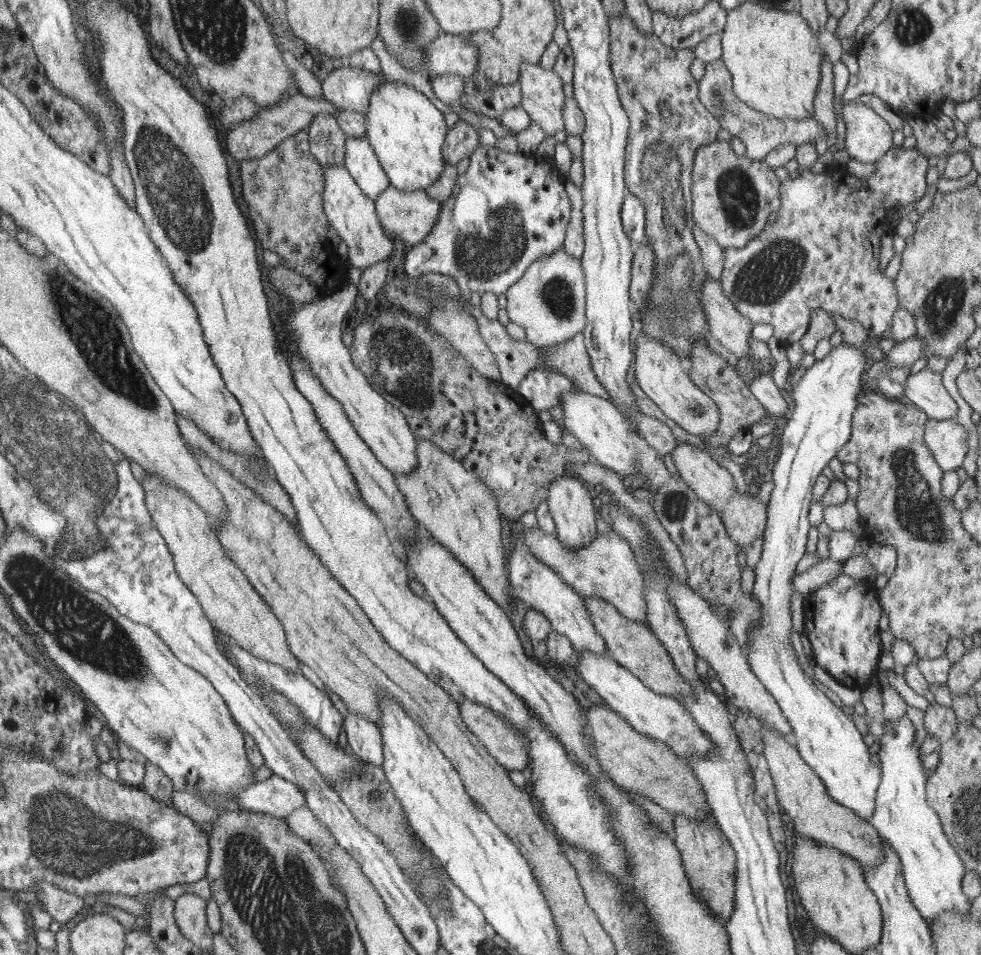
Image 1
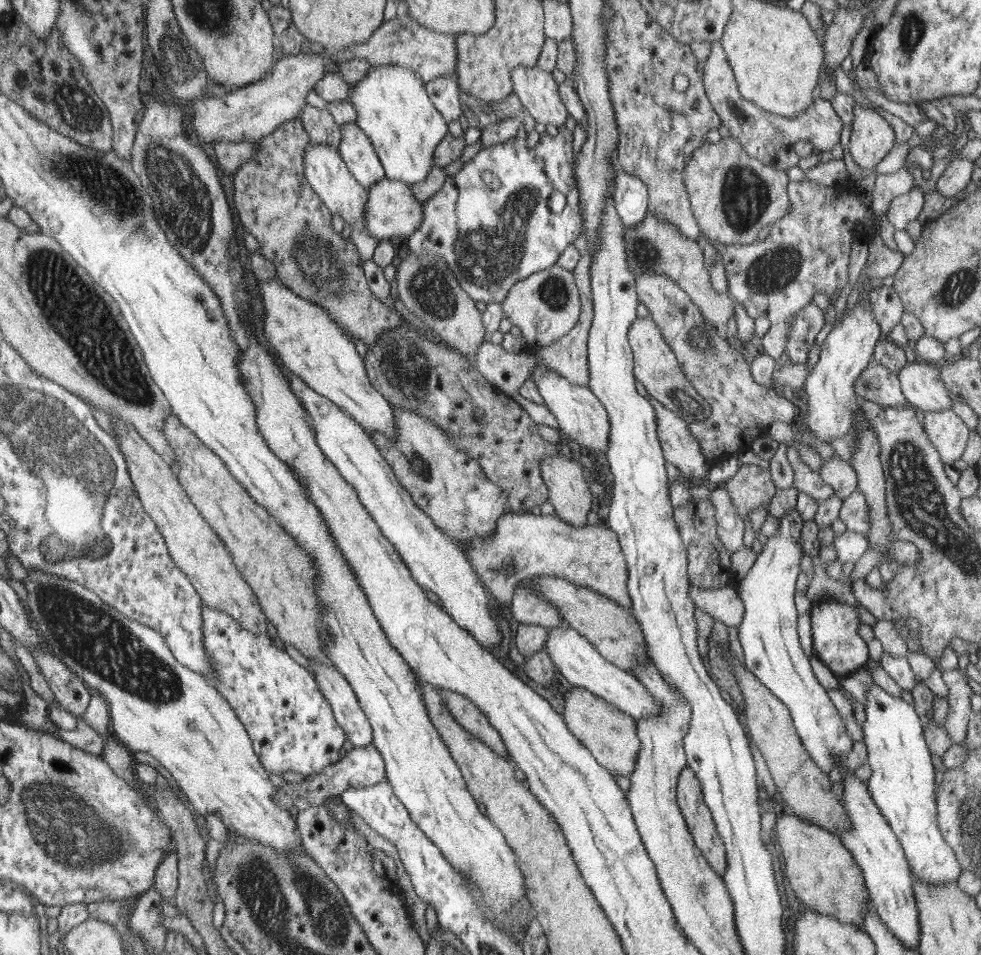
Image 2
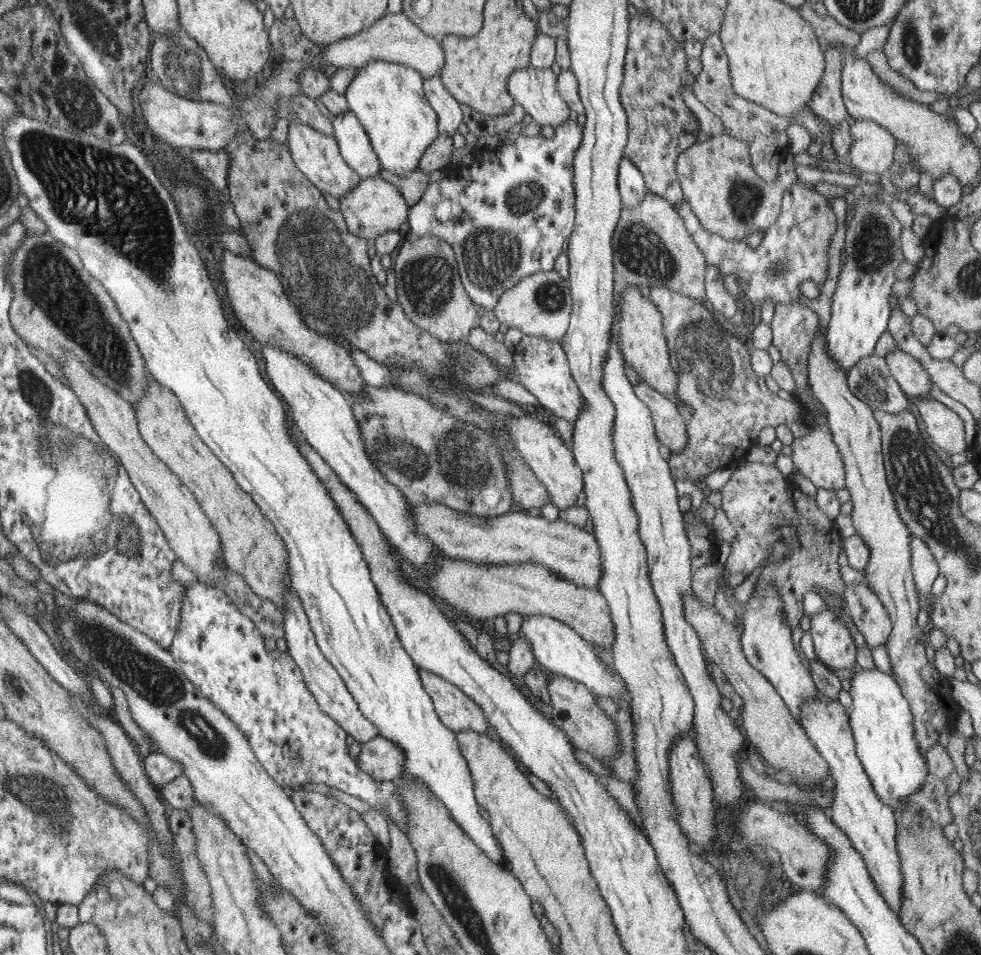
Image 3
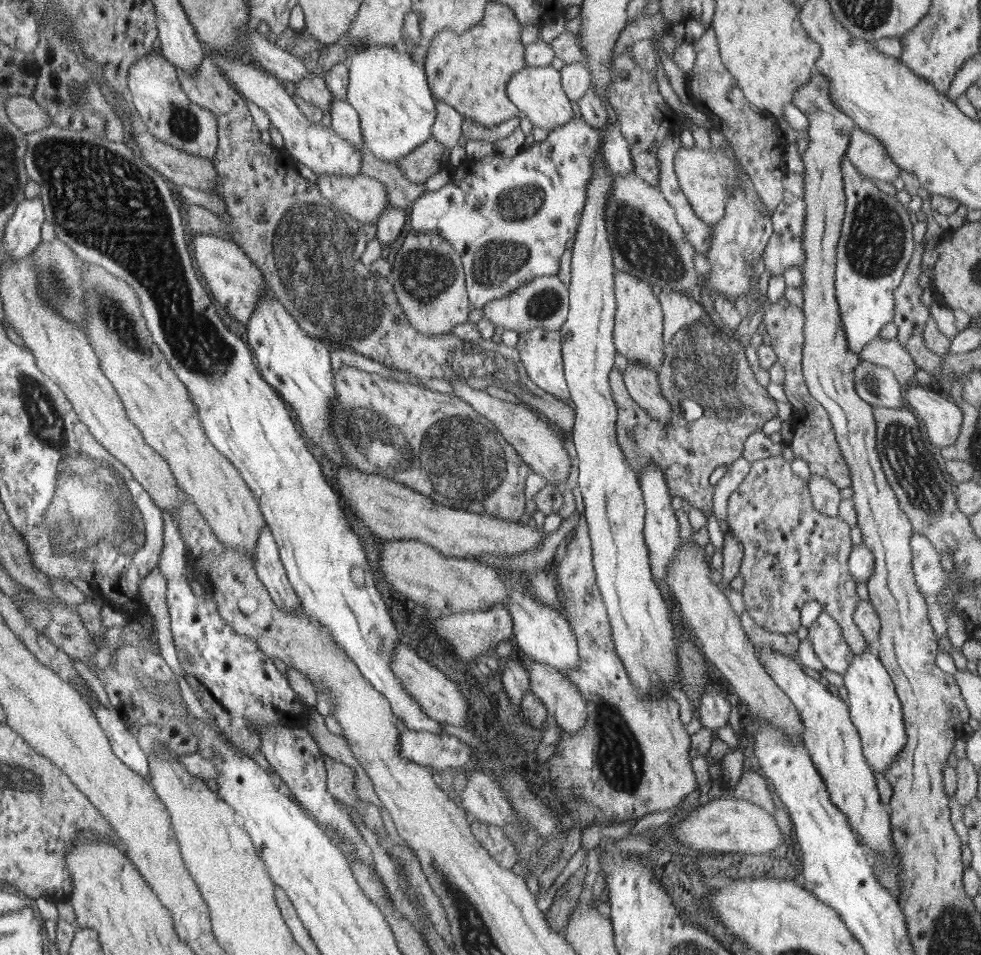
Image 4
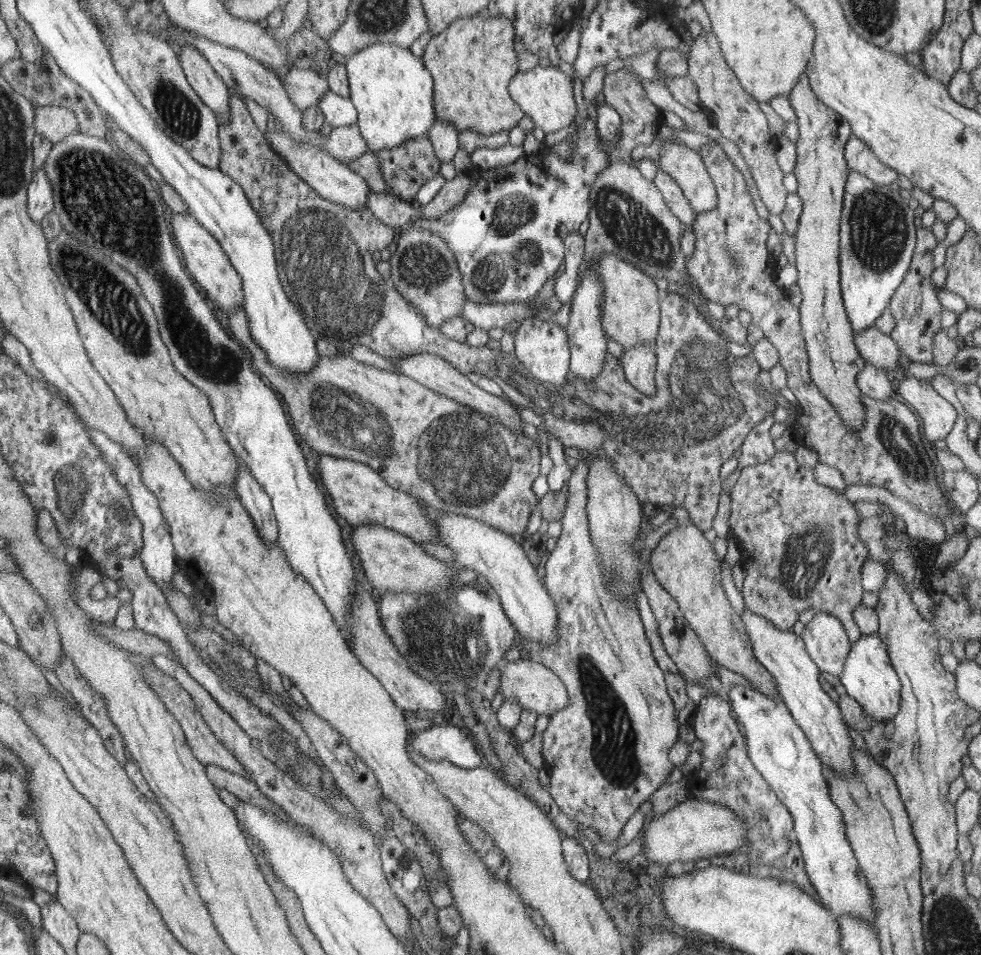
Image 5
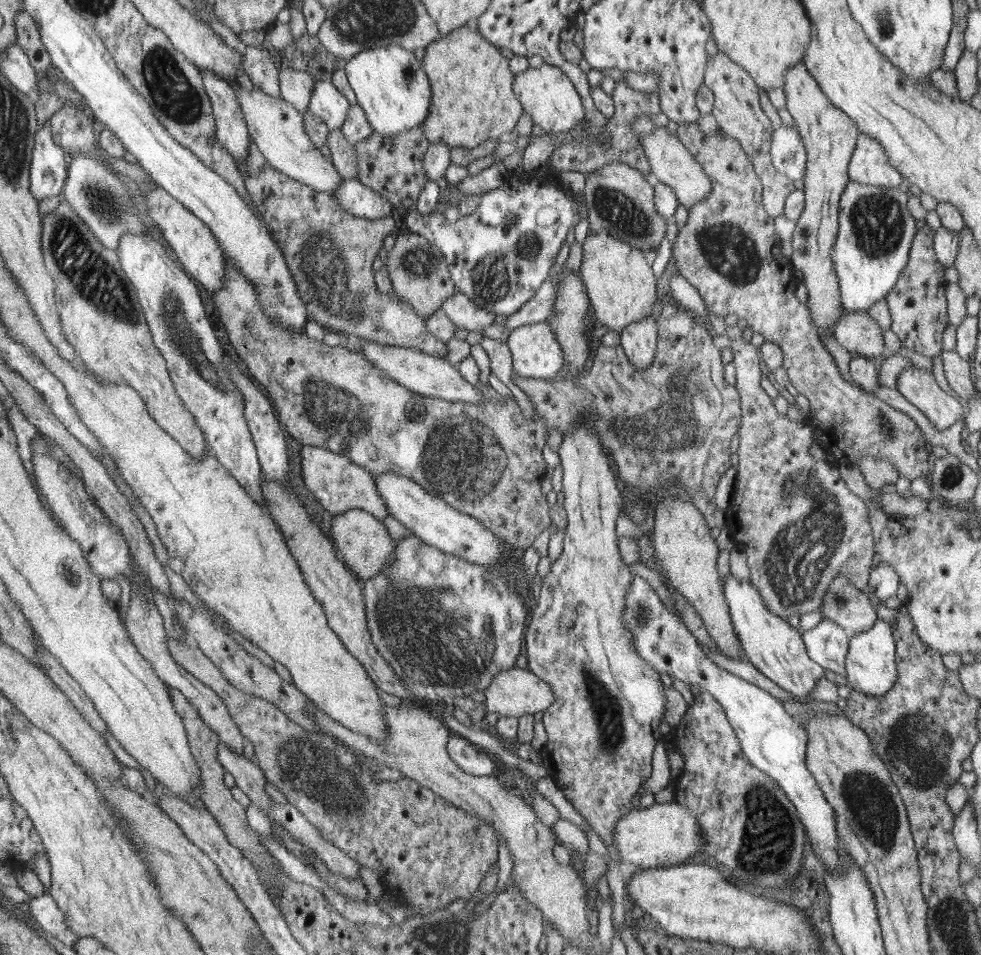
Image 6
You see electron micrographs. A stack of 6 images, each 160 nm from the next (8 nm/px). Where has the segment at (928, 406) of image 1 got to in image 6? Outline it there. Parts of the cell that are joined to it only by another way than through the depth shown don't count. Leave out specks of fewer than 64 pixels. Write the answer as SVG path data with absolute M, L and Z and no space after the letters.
M865 311L843 312L832 328L832 334L841 348L852 356L861 355L874 361L884 357L882 329Z

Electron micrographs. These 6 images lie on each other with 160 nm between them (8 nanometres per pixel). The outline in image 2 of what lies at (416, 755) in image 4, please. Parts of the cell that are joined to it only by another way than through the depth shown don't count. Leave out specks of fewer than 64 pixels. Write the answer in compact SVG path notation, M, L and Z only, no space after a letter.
M372 744L357 748L353 747L334 765L328 766L327 769L319 773L305 776L305 781L293 784L287 783L284 787L277 788L274 793L274 800L285 810L289 810L291 806L296 806L297 810L301 810L309 805L323 803L326 797L338 796L347 786L360 788L376 785L384 780L384 774L384 760Z

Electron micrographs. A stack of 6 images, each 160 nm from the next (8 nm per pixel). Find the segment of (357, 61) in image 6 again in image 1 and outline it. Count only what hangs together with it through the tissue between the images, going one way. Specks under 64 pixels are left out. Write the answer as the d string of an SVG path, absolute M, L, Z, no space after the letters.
M383 81L373 88L365 113L365 138L375 154L388 184L399 190L425 190L435 184L443 170L443 140L449 132L441 112L427 96L403 82Z

